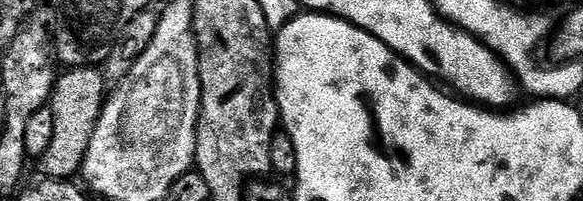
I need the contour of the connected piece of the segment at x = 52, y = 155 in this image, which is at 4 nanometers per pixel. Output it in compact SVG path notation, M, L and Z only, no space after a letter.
M73 67L64 70L56 78L55 88L51 91L49 100L53 113L53 133L45 153L37 159L39 171L43 174L40 176L44 180L71 181L80 174L85 153L89 149L89 141L93 137L93 129L105 102L105 79L97 72L95 67Z

